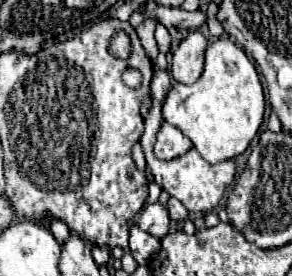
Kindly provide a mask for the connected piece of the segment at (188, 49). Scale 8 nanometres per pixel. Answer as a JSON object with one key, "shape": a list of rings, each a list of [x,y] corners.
{"shape":[[[190,32],[178,46],[178,50],[172,56],[170,72],[176,82],[182,84],[194,84],[204,68],[204,50],[206,50],[206,38],[200,32]]]}

